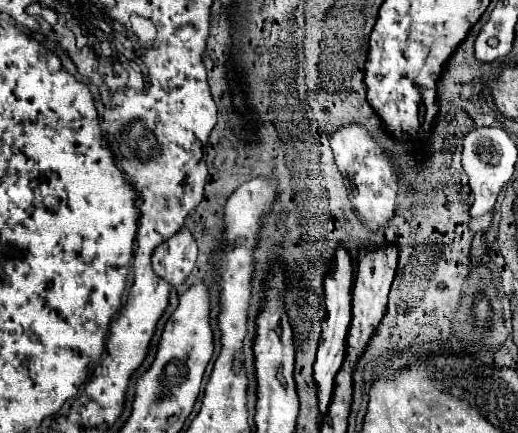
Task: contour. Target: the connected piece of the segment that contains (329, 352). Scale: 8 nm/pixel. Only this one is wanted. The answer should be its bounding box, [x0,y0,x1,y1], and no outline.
[314,248,352,414]

